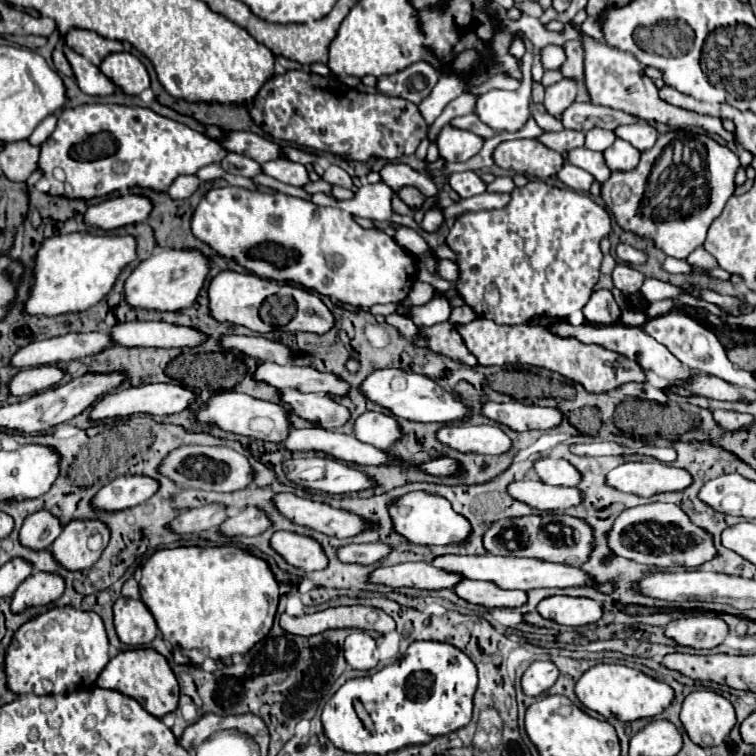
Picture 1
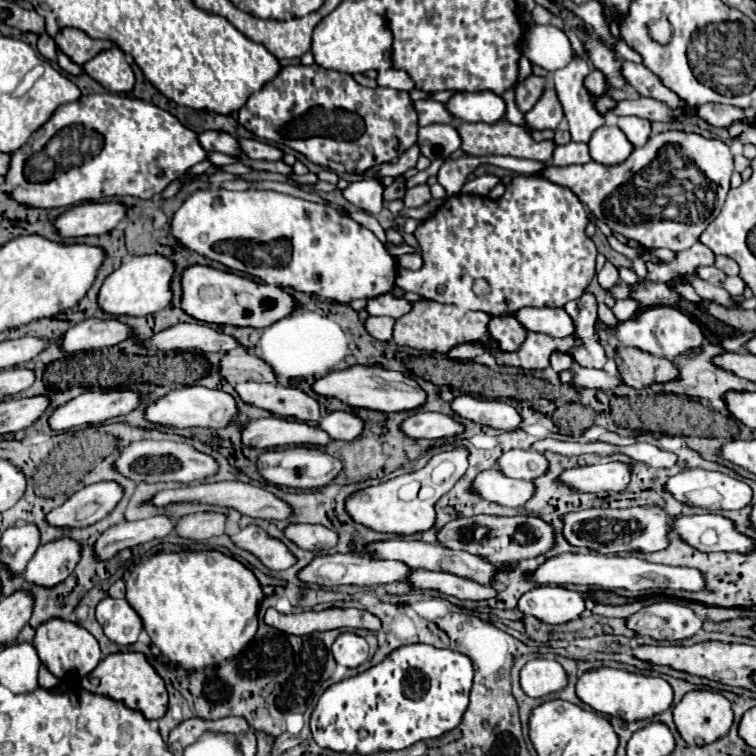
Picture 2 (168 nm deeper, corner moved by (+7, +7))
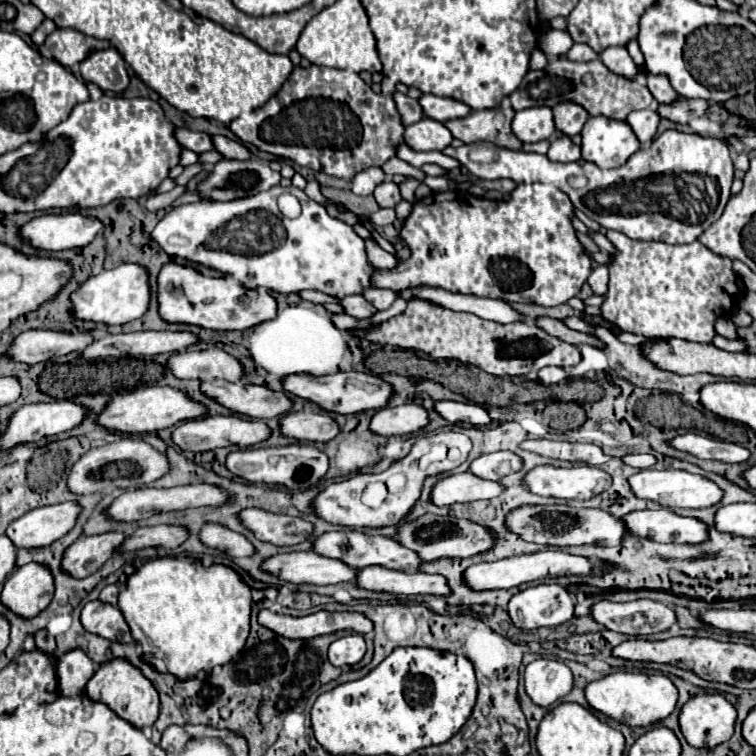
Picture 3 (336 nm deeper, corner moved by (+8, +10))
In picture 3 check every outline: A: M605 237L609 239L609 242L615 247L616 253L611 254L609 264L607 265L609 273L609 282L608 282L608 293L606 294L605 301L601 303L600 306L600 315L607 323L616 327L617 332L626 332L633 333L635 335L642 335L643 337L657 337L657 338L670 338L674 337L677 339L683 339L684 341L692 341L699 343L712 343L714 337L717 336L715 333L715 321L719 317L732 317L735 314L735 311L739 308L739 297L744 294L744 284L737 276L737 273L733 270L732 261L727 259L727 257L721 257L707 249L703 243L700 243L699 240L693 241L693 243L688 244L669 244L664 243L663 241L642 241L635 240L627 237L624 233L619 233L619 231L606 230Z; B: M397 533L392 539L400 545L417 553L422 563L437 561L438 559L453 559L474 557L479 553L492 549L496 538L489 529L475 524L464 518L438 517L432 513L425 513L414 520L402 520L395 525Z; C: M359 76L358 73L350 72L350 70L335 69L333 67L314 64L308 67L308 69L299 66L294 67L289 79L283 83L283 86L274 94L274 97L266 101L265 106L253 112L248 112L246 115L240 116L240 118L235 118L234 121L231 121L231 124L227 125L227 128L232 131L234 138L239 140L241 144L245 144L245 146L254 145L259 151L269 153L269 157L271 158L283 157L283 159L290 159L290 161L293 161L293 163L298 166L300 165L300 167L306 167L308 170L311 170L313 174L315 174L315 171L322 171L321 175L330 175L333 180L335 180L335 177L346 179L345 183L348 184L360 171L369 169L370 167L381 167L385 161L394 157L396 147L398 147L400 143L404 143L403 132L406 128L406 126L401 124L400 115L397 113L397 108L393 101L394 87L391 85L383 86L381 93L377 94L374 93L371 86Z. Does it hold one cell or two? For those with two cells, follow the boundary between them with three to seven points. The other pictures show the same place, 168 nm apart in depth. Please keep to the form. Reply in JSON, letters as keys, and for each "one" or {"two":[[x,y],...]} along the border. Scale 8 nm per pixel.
{"A":"one","B":"one","C":"one"}

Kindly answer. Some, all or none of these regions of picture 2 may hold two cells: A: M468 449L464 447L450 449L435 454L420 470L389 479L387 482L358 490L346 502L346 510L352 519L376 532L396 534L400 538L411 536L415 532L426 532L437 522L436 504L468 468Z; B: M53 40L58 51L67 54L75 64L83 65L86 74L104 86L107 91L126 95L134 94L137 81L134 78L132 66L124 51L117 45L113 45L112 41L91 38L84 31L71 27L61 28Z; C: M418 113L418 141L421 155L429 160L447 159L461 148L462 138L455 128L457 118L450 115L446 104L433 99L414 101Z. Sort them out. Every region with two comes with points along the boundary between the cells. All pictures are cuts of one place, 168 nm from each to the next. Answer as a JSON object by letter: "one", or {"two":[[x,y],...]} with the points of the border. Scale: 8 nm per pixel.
{"A":"one","B":{"two":[[113,45],[100,51],[82,64]]},"C":{"two":[[454,125],[436,122],[419,127]]}}

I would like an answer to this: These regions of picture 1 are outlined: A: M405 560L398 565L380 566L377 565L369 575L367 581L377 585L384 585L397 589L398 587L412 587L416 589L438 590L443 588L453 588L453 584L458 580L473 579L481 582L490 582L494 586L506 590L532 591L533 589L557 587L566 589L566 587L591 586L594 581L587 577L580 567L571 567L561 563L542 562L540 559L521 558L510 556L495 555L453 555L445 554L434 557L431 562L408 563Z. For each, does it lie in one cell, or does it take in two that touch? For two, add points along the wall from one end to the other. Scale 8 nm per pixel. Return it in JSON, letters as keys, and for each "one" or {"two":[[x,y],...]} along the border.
{"A":{"two":[[430,564],[458,574],[461,578]]}}

